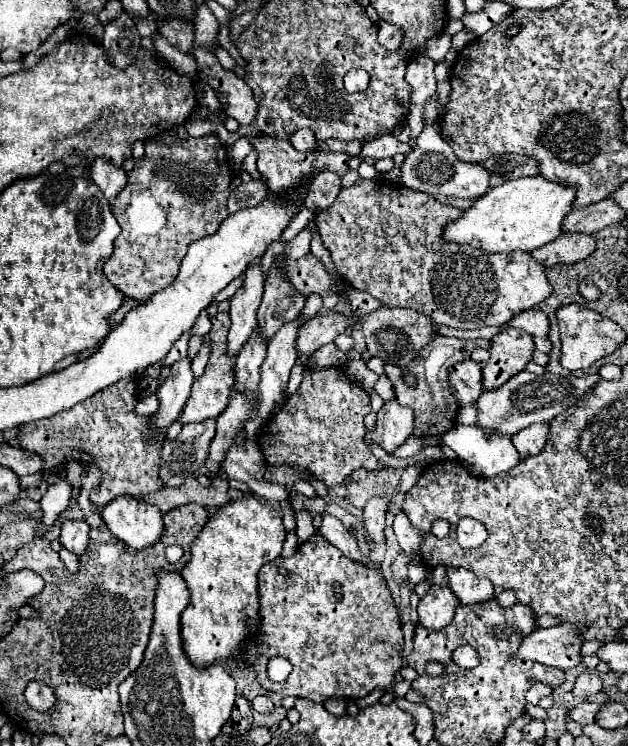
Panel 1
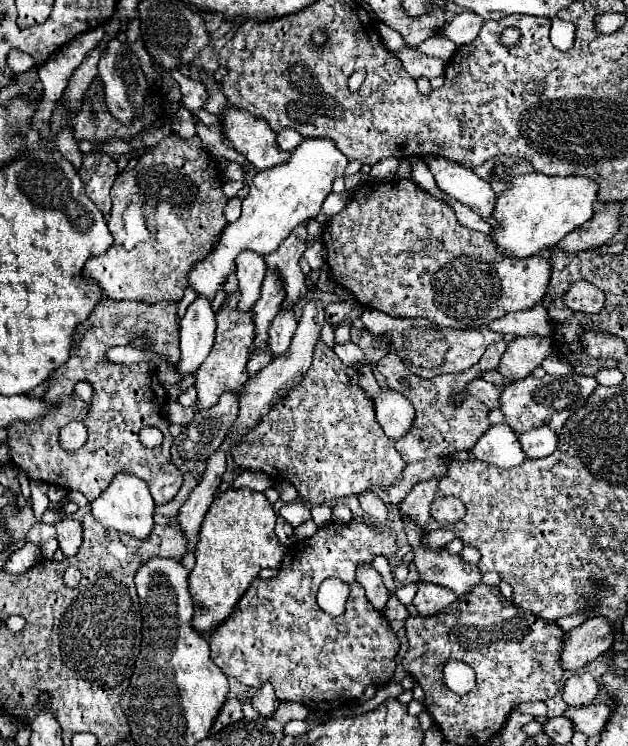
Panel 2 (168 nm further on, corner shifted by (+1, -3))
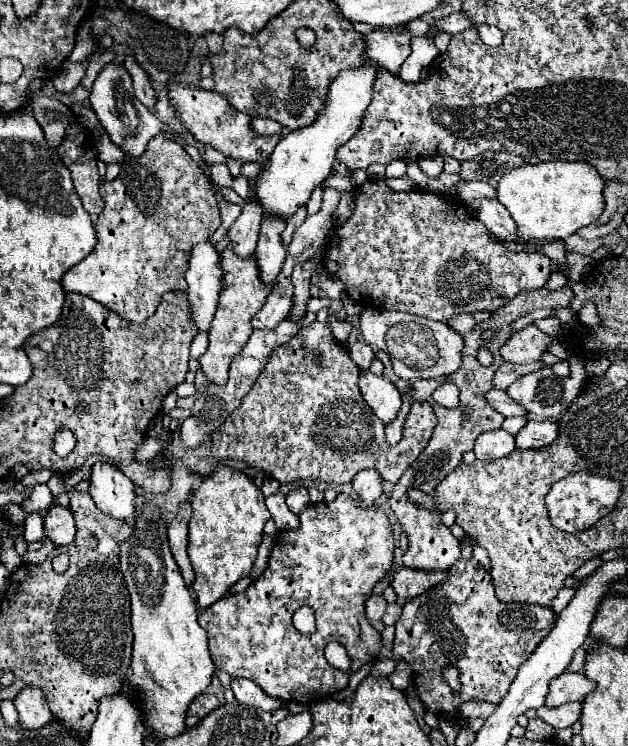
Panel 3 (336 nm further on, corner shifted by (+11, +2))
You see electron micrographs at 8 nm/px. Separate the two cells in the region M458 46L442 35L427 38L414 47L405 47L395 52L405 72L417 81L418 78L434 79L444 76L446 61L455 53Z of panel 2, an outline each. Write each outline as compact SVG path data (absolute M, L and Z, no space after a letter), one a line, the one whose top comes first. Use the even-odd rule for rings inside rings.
M441 34L427 38L427 40L424 40L421 44L414 46L414 50L422 52L425 56L435 57L444 61L450 60L456 48L458 48L458 46L454 44L454 41L442 37Z
M405 47L404 50L395 52L399 57L405 72L417 81L418 78L434 79L444 76L446 61L435 57L425 56L422 52L414 50L414 47Z

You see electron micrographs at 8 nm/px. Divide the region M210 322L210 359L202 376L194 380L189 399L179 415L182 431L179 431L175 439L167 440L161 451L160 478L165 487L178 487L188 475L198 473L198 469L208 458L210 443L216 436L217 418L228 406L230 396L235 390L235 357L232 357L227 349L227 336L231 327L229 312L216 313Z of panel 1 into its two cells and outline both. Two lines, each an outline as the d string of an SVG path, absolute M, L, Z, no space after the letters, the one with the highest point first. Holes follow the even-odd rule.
M229 312L216 313L215 317L211 317L211 328L208 334L211 346L210 359L204 373L199 379L194 380L191 392L184 409L179 415L179 420L182 424L204 422L205 419L218 418L221 412L224 411L230 401L233 390L235 390L235 372L234 364L235 357L228 353L227 336L231 327Z
M217 418L205 419L204 422L182 424L178 437L167 440L161 451L160 478L165 487L178 487L188 475L196 475L209 455L210 443L216 436Z

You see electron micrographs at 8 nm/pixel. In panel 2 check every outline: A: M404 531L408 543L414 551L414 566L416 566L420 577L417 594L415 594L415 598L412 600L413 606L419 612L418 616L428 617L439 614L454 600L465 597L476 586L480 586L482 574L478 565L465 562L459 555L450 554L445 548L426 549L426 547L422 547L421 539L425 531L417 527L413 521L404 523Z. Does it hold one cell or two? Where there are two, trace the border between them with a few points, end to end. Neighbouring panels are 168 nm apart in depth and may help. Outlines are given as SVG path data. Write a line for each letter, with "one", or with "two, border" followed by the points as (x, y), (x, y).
A: two, border (420, 581), (437, 583), (448, 587), (457, 598)

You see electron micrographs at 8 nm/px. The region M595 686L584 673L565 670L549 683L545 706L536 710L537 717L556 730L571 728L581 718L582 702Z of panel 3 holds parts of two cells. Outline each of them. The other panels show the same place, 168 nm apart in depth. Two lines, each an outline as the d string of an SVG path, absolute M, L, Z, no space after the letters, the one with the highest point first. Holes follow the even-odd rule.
M565 670L549 683L545 706L554 708L572 701L583 702L595 686L584 673Z
M572 701L558 707L542 706L536 710L537 717L553 729L571 728L581 718L582 702Z

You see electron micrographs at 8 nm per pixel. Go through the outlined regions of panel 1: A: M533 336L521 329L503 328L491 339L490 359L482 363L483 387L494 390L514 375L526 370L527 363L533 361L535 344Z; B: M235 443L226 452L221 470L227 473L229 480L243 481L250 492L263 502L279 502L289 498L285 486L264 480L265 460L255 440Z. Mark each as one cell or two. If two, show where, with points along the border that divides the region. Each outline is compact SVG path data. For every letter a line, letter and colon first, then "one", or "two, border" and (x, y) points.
A: one
B: one

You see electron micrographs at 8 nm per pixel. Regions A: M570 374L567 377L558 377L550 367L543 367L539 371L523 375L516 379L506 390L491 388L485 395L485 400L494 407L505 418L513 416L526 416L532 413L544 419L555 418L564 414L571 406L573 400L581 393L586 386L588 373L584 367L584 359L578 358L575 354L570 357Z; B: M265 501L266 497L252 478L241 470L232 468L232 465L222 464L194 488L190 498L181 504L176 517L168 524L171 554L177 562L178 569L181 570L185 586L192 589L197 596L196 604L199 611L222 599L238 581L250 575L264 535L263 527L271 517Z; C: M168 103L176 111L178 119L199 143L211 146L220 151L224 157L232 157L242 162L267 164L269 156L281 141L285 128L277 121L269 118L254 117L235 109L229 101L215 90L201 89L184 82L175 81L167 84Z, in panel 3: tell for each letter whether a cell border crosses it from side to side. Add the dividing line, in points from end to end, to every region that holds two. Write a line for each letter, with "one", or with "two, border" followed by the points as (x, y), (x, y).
A: two, border (506, 389), (506, 392), (527, 412)
B: two, border (189, 499), (191, 512), (187, 522), (187, 555), (195, 574), (191, 588)
C: two, border (251, 118), (250, 126), (258, 134), (265, 136), (275, 133), (282, 134)

